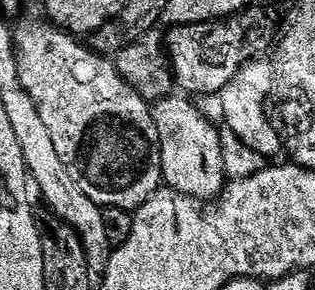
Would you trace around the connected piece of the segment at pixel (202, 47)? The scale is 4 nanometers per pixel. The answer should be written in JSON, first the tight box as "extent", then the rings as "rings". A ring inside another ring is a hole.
{"extent":[166,18,243,95],"rings":[[[234,18],[213,24],[189,24],[173,26],[166,35],[166,47],[172,56],[172,71],[182,87],[202,95],[205,91],[221,92],[227,80],[238,77],[238,71],[243,67],[236,65],[234,53]],[[212,29],[213,31],[212,31]],[[169,33],[169,35],[168,35]],[[174,54],[174,55],[173,55]]]}

